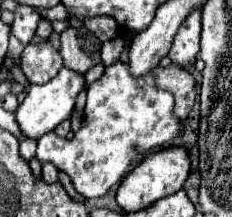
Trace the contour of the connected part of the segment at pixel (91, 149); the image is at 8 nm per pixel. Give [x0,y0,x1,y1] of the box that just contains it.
[36,61,182,199]

